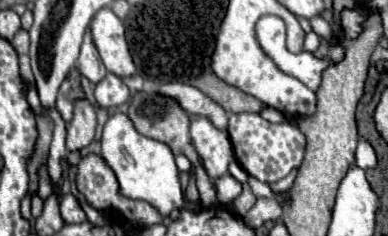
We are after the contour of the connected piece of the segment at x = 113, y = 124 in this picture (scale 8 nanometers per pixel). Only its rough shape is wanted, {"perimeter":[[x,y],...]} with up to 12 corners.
{"perimeter":[[108,118],[102,158],[118,192],[164,218],[188,202],[168,144]]}

